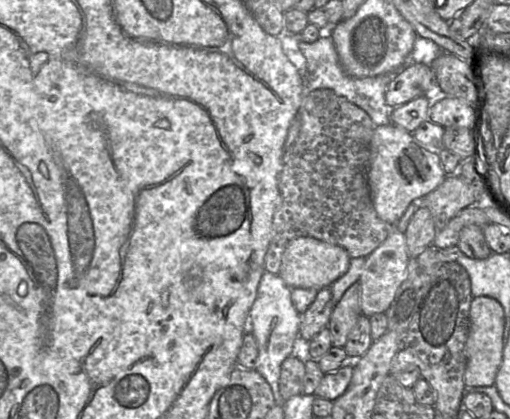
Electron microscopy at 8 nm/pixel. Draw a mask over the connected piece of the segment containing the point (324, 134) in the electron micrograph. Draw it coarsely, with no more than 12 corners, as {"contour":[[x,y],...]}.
{"contour":[[306,92],[284,152],[265,270],[297,237],[366,258],[394,226],[367,175],[376,127]]}

